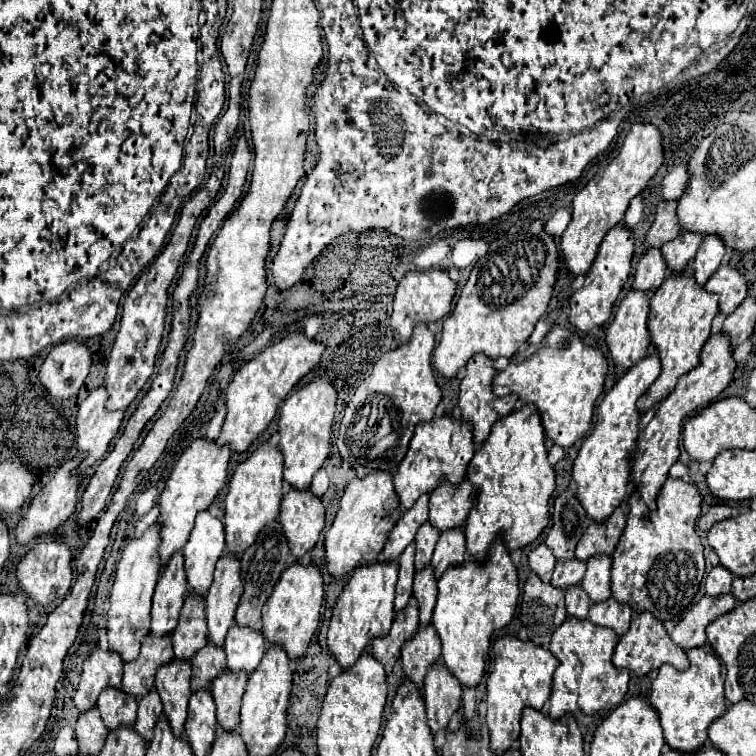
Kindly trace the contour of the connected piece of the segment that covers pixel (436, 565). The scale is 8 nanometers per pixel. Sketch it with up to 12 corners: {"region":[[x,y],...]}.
{"region":[[462,529],[442,533],[436,543],[434,577],[466,559]]}

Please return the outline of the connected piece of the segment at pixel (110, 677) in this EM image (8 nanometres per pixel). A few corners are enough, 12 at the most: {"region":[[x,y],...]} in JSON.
{"region":[[96,647],[74,695],[80,713],[106,687],[120,689],[122,659]]}

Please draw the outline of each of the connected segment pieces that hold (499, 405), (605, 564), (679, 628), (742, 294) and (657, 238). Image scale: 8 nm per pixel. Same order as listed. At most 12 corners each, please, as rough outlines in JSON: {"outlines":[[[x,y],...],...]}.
{"outlines":[[[474,355],[460,381],[460,419],[480,447],[518,397],[492,393],[494,363]],[[596,555],[588,563],[580,587],[592,603],[610,593],[612,559]],[[732,595],[702,597],[670,635],[682,649],[706,643],[706,625],[736,607]],[[732,265],[716,269],[704,289],[730,315],[746,299],[746,279]],[[676,199],[660,201],[646,231],[644,249],[662,247],[680,235]]]}

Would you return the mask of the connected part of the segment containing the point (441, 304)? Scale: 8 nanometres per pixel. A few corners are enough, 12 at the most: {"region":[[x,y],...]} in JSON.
{"region":[[412,271],[398,283],[390,317],[396,343],[416,323],[452,309],[446,271]]}

